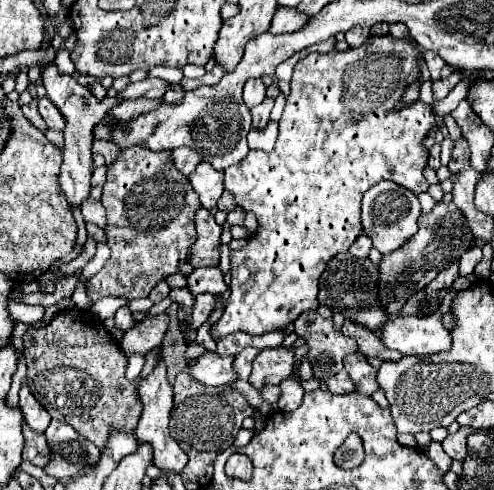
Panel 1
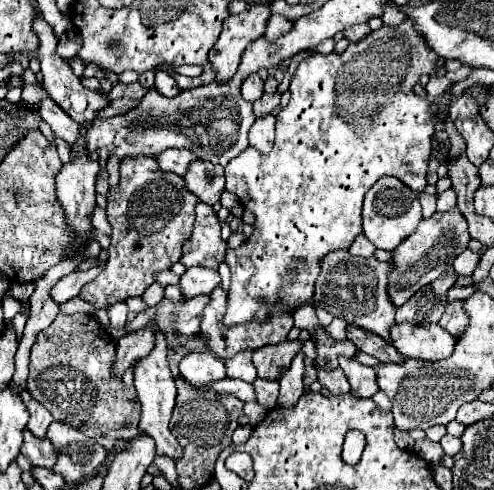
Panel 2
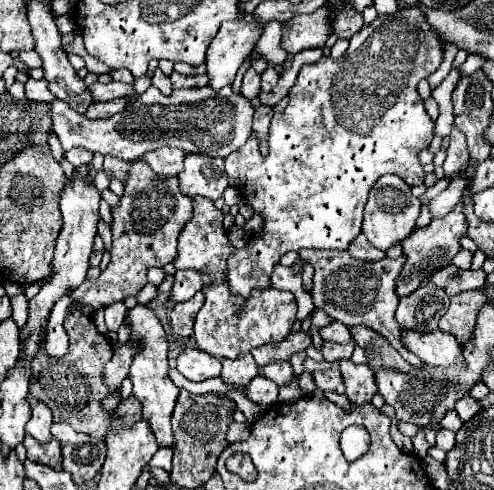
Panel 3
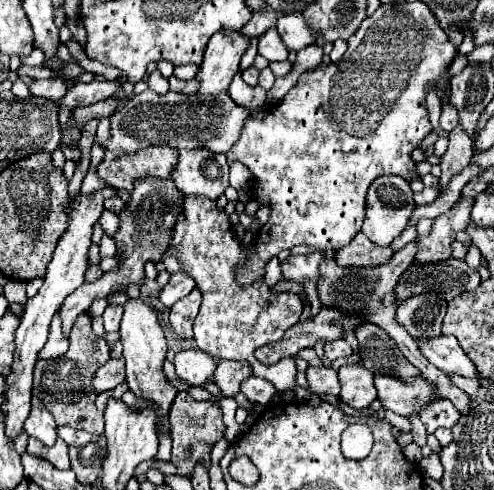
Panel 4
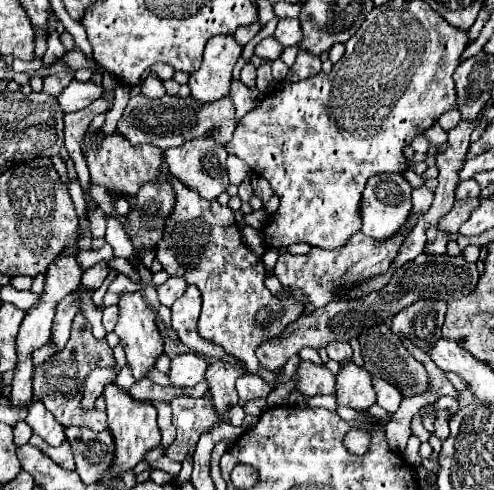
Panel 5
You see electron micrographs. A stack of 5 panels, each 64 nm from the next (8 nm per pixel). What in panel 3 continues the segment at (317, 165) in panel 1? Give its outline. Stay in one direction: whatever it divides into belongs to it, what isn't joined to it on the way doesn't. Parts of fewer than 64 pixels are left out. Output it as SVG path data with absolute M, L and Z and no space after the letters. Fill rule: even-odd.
M400 8L400 12L392 18L378 16L376 22L364 26L358 36L352 36L346 52L348 60L322 56L316 64L308 64L300 70L294 86L290 88L290 102L286 110L272 118L268 156L260 154L258 140L252 134L240 150L232 152L224 160L228 186L240 190L254 212L264 218L262 230L254 234L244 248L234 250L234 254L228 258L228 284L234 296L248 298L252 290L270 288L272 270L286 252L300 252L304 248L346 250L348 244L360 234L368 190L380 176L396 174L408 186L424 184L426 174L418 160L418 152L430 146L434 138L434 120L428 116L416 86L422 78L434 74L442 62L444 50L436 32L426 24L420 8ZM340 68L364 68L364 72L368 72L364 80L372 80L372 88L380 92L380 100L388 100L388 108L380 112L380 120L376 120L376 128L372 128L372 132L348 132L344 124L336 124L336 108L332 108L332 84L336 84L336 72L340 72Z

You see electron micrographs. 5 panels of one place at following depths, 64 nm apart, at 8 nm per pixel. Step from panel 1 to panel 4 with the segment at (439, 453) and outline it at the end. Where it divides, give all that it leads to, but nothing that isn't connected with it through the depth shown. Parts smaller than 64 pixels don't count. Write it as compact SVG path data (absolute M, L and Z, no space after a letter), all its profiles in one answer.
M418 417L411 418L413 441L419 446L423 447L426 445L427 431L424 424L419 420Z

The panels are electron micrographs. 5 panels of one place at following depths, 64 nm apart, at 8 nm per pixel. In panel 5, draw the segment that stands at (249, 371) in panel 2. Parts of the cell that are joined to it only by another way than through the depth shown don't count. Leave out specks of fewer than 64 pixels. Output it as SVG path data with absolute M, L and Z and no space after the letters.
M214 362L210 364L206 372L206 380L210 384L212 402L220 416L224 416L228 404L236 404L236 380L244 376L244 368L240 364L228 364L228 362Z

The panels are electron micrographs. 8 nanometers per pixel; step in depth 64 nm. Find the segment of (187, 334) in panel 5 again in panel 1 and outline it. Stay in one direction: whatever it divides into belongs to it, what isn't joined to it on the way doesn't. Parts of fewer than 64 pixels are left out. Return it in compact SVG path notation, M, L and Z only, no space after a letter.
M212 294L196 296L196 304L194 304L192 316L190 316L190 330L200 328L210 318L214 306L216 306L216 296L212 296Z

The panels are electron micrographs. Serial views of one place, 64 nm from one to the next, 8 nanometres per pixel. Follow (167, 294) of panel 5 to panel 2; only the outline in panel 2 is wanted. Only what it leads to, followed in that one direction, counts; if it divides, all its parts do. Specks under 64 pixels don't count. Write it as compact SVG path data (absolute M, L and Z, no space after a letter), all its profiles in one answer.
M188 268L184 276L180 276L180 288L186 298L194 298L198 294L210 294L220 286L220 274L208 268Z

